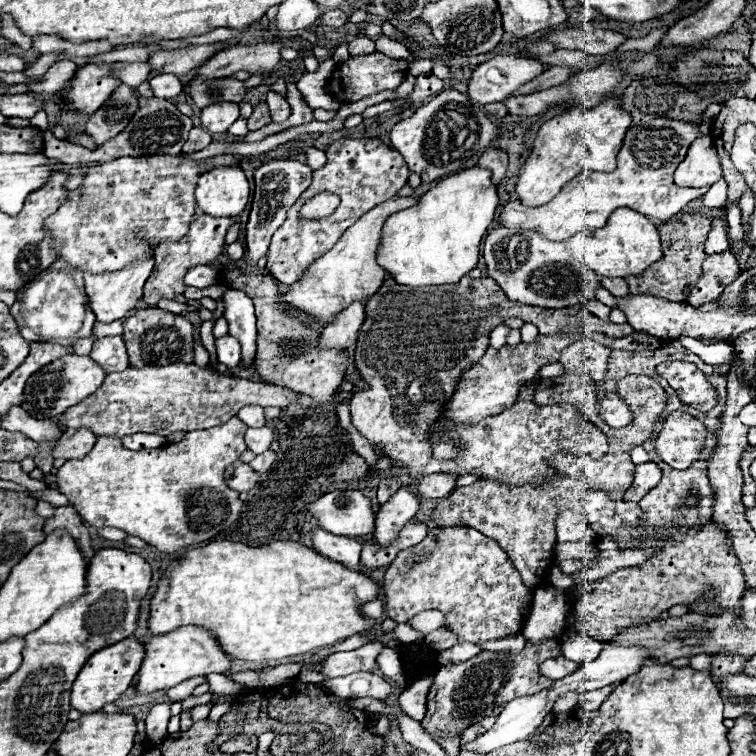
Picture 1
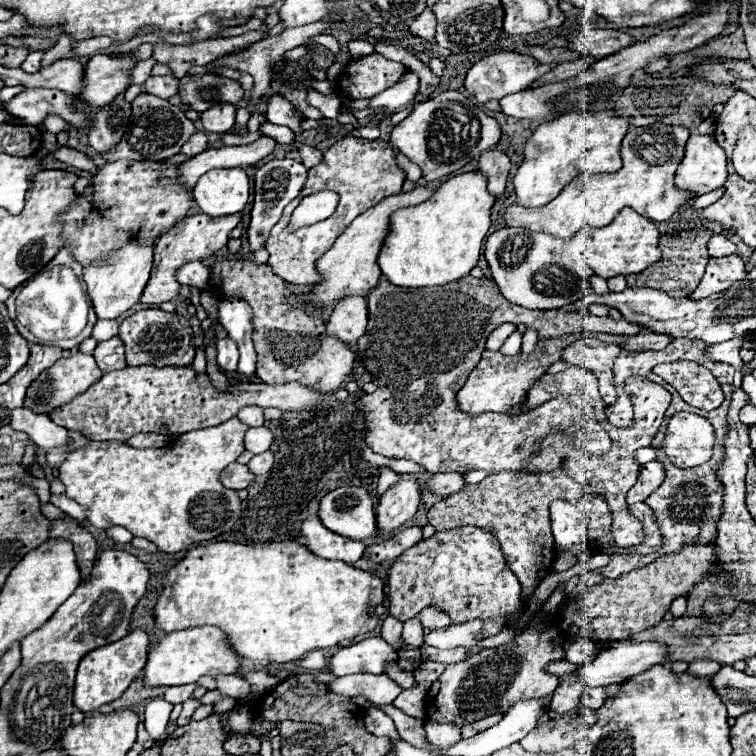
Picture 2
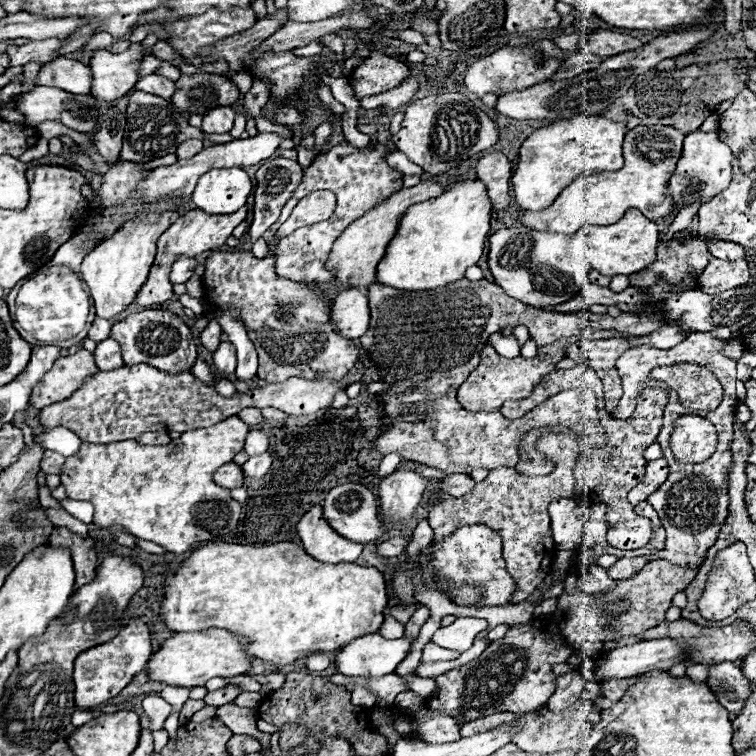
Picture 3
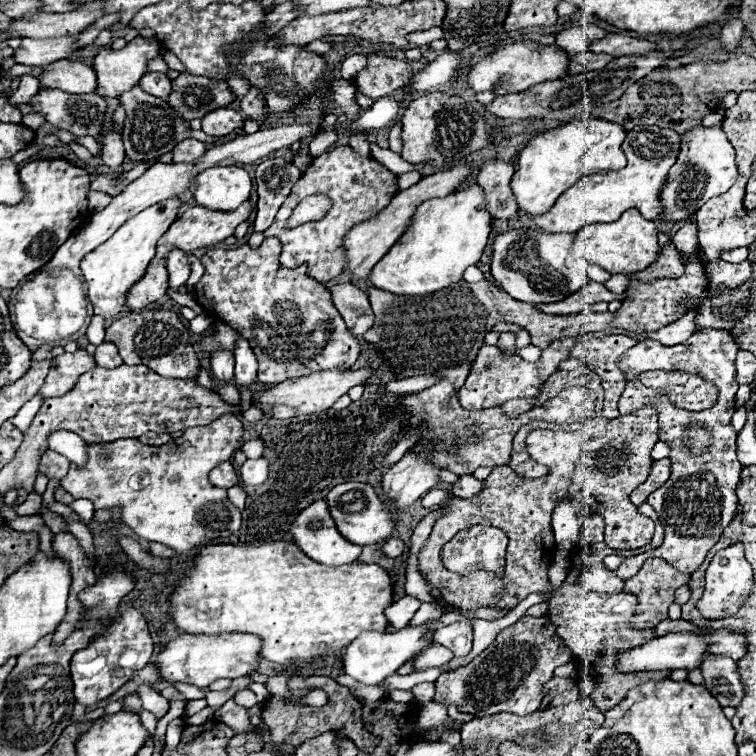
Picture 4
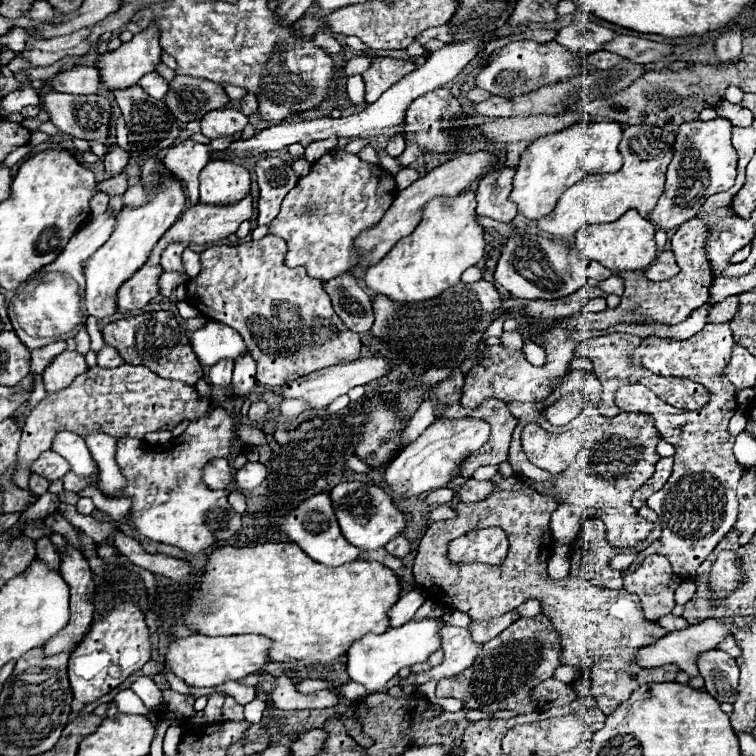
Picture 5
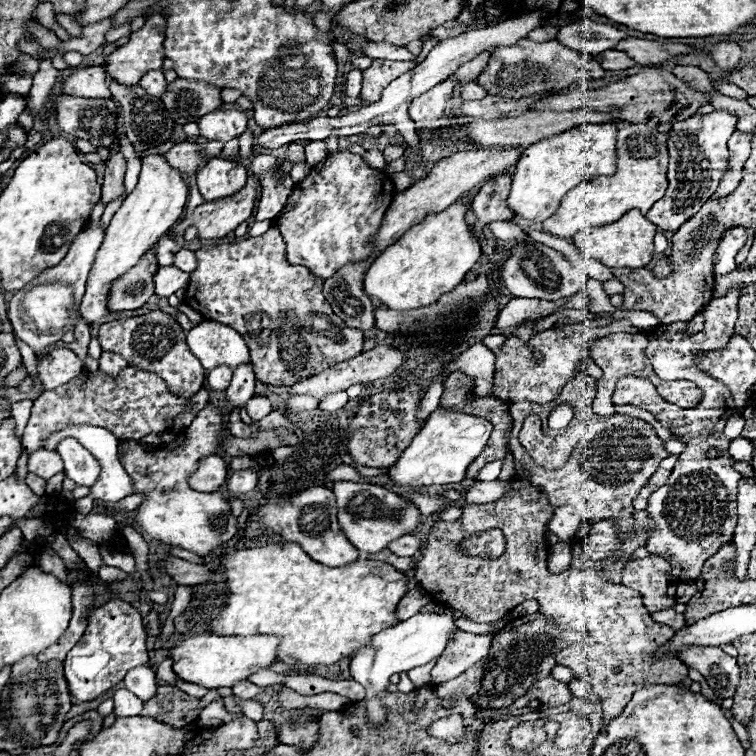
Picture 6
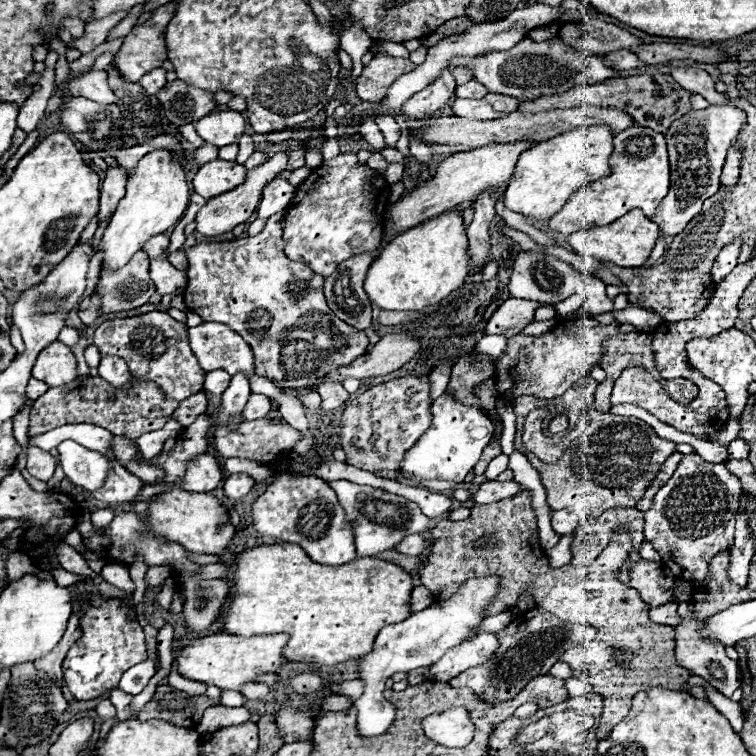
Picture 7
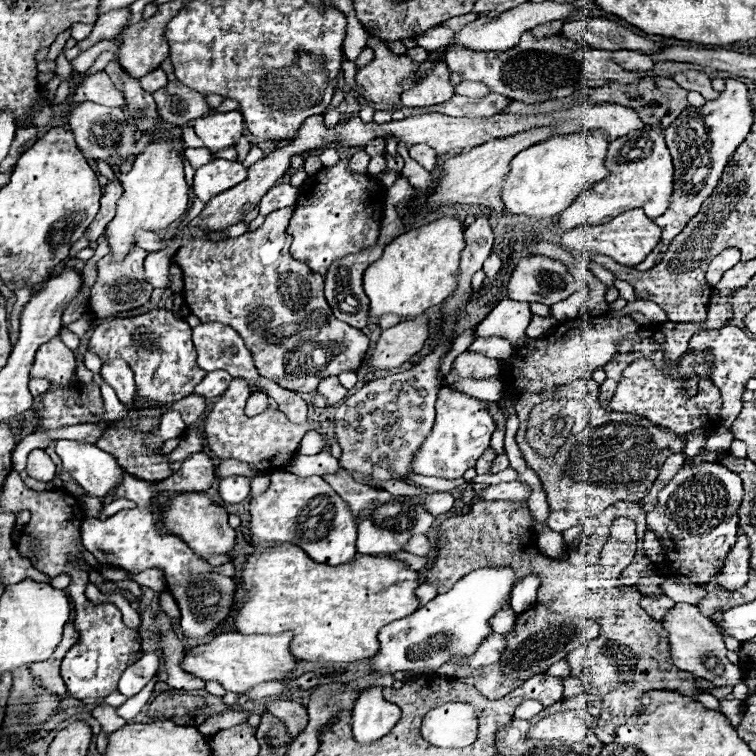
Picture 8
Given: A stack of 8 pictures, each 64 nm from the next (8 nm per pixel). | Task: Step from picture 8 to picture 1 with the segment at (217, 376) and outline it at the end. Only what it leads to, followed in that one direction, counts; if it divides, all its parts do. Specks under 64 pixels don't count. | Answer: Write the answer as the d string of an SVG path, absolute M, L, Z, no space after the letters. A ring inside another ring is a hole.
M230 334L216 338L216 352L218 352L218 362L226 364L228 368L234 368L240 362L240 344Z

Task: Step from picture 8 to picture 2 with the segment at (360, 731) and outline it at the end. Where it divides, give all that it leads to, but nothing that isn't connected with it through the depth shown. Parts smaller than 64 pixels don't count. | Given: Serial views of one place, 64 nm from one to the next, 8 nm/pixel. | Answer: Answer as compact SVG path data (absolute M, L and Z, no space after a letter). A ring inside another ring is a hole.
M368 638L350 648L338 650L330 658L328 668L330 668L330 674L334 676L348 676L358 672L382 674L384 664L396 658L398 658L398 648L390 646L382 638Z

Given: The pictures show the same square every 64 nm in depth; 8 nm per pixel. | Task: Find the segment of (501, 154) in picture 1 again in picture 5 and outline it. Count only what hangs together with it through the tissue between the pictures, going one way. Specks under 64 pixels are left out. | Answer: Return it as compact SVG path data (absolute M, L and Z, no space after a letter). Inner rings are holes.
M496 166L488 172L488 176L478 180L478 206L476 212L486 218L494 218L500 222L510 222L518 210L510 200L512 192L514 168Z

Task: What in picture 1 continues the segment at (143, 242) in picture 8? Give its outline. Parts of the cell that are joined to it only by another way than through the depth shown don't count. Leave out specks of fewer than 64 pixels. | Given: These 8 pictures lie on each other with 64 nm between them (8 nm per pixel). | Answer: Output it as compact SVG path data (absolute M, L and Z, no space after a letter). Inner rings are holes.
M196 266L192 270L188 270L184 282L188 286L194 286L194 288L208 288L208 286L214 286L218 280L216 280L218 272L210 266Z

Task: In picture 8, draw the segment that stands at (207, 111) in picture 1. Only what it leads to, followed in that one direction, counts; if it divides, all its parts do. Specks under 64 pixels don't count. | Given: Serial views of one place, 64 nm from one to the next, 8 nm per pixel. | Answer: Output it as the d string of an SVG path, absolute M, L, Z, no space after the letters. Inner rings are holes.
M216 112L204 116L202 120L196 120L194 130L204 140L206 148L218 152L238 142L244 130L244 118L240 112Z

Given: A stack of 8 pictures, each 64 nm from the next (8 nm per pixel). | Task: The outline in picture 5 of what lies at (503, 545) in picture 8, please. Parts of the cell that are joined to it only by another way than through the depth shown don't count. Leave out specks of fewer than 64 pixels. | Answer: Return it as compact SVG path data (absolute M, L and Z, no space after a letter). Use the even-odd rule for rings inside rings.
M500 472L490 478L490 482L494 484L494 492L486 500L480 500L478 504L454 502L452 510L456 516L434 522L426 530L414 560L416 582L422 584L438 602L468 614L472 620L492 620L514 610L528 598L540 600L542 614L552 620L562 638L562 664L570 664L586 672L586 676L592 680L592 696L604 714L612 714L616 706L626 702L642 684L672 682L678 674L674 664L640 668L632 662L640 648L666 636L656 622L642 618L640 598L636 594L626 590L614 592L596 588L586 580L582 580L582 586L558 586L556 580L548 580L544 548L553 542L549 522L554 508L558 506L554 500L554 488L550 488L550 484L538 484L520 476L502 478ZM490 526L500 526L510 540L508 556L499 568L487 564L454 566L448 560L446 550L450 540L474 528Z

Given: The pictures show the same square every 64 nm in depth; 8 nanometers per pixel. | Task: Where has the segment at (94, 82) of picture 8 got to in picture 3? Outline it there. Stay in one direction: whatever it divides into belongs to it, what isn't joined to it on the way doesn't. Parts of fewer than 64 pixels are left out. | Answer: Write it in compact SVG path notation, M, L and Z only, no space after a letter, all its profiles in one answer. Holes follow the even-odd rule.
M56 58L50 64L44 64L36 76L38 86L54 86L70 94L88 94L90 92L90 68L78 60Z

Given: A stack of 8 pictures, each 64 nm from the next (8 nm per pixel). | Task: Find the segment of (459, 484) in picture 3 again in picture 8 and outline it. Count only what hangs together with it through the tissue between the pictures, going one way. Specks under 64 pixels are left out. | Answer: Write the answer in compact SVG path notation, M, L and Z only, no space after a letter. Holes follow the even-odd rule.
M502 482L492 484L482 490L480 500L514 500L514 502L528 502L530 488L522 482Z

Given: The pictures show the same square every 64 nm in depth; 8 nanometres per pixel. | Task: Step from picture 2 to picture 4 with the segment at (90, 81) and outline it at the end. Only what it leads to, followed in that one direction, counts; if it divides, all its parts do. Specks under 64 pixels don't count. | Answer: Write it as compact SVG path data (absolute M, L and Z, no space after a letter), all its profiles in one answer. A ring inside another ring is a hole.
M136 38L122 50L100 50L92 64L98 78L96 94L102 98L118 98L138 84L140 76L146 74L146 62L158 54L156 38Z

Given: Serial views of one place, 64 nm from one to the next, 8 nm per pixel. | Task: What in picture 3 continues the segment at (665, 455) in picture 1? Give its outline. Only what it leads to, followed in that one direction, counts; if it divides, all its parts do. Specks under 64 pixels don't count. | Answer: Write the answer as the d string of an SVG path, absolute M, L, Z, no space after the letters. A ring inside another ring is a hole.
M684 414L674 422L670 450L684 464L700 464L714 454L716 428L696 414Z

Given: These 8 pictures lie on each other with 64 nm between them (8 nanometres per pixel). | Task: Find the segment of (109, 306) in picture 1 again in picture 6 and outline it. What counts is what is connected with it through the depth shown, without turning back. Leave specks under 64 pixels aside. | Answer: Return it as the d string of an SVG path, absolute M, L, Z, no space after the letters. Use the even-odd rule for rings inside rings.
M164 156L142 158L142 172L140 172L138 186L126 196L124 204L110 220L106 238L104 238L100 250L96 252L96 260L88 274L86 294L80 304L80 316L88 324L110 314L108 292L110 292L112 282L118 280L118 276L126 274L132 268L132 264L138 264L138 258L142 258L146 254L146 250L150 250L158 242L158 238L164 236L182 218L186 198L188 198L186 182L174 168L168 166Z

